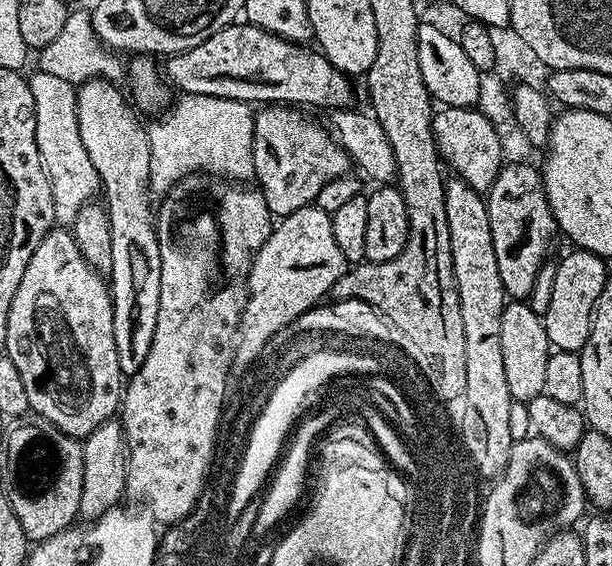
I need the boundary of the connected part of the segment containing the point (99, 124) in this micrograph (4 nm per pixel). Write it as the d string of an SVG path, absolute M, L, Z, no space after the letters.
M103 78L89 79L87 82L78 85L76 96L76 118L78 120L79 136L81 136L81 142L89 158L93 163L99 174L100 185L103 189L103 200L107 208L107 215L110 222L110 243L112 245L112 257L113 264L109 271L109 289L112 296L112 306L114 308L114 344L117 345L117 364L120 365L121 372L125 378L130 378L135 375L141 365L145 364L145 359L149 356L149 347L153 342L153 334L156 331L157 324L157 311L160 304L160 290L161 290L161 252L160 252L160 235L155 230L155 224L153 222L153 212L151 210L151 198L153 199L150 189L150 164L151 164L151 152L150 152L150 140L148 127L142 124L138 114L135 112L136 107L123 96L121 89L116 83L109 82Z

